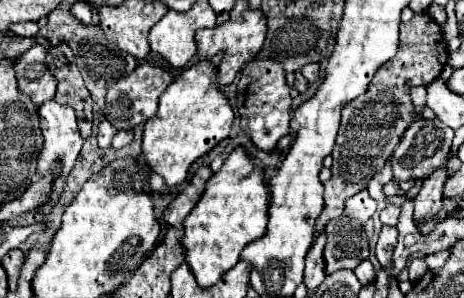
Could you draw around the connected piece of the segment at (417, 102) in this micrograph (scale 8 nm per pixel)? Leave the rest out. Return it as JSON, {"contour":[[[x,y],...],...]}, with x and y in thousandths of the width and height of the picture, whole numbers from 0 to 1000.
{"contour":[[[888,299],[884,319],[888,319],[892,366],[897,366],[897,393],[892,393],[892,399],[905,399],[901,379],[905,379],[905,366],[918,352],[918,299]]]}

